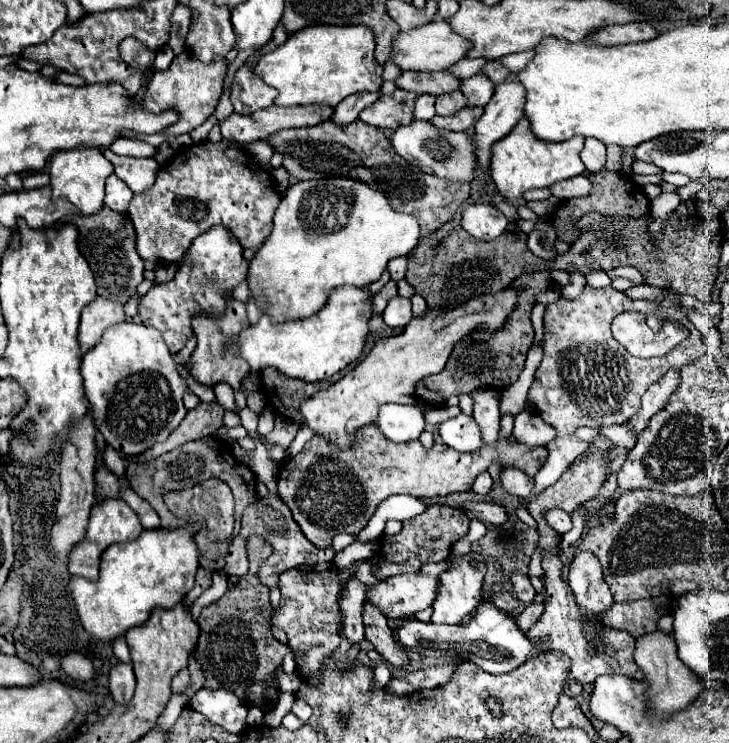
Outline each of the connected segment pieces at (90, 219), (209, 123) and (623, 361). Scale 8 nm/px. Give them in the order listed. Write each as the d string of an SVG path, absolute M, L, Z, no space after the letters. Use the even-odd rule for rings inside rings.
M105 206L95 216L67 216L59 226L61 224L73 224L79 230L79 252L91 266L97 294L125 304L143 282L143 260L135 250L135 230L129 216L111 212L111 208Z
M213 114L213 116L209 116L209 120L205 120L201 126L197 126L193 132L191 132L191 136L193 136L193 140L195 142L203 142L205 138L207 138L207 134L209 134L209 130L213 128L217 124L217 116Z
M585 286L583 296L579 300L559 298L557 302L547 306L545 328L549 330L549 334L543 344L543 360L535 372L535 382L529 390L529 396L533 398L539 416L547 424L557 428L559 436L547 444L549 458L535 476L533 496L529 500L523 500L523 504L531 502L547 486L555 484L571 462L579 460L583 454L589 452L591 444L575 438L575 430L579 426L599 428L623 424L639 410L641 396L645 394L649 384L659 380L669 368L685 366L689 360L693 362L703 354L701 332L687 320L685 314L673 312L671 320L677 320L689 328L689 348L677 348L663 358L651 360L629 356L629 352L625 352L621 344L613 338L611 322L621 312L631 310L655 312L655 306L649 300L629 300L623 292L615 290L613 286L607 288Z

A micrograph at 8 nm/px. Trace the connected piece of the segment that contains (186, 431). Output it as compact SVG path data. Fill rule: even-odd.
M201 402L195 410L189 410L185 420L179 424L179 428L175 428L175 432L161 444L155 444L153 448L149 448L147 456L141 454L139 462L149 462L155 460L157 456L171 452L177 446L183 446L191 440L199 440L205 436L213 436L221 426L223 426L223 406L213 402L213 404L205 404Z

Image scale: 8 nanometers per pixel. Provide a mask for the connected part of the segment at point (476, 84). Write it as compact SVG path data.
M475 74L475 76L463 80L461 84L461 92L465 94L469 108L475 108L475 106L483 108L493 96L493 88L495 86L483 74Z

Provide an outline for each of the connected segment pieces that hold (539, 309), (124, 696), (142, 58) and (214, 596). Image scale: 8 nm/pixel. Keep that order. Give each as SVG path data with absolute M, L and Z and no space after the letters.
M535 304L531 314L531 321L533 324L535 339L533 344L537 344L541 338L543 338L543 325L542 319L546 311L546 305L544 304Z
M117 664L109 672L109 692L117 704L127 704L135 690L133 664Z
M125 38L121 44L119 44L119 50L121 50L121 56L123 60L137 68L137 70L147 70L153 66L153 60L155 60L155 52L151 52L145 44L141 44L139 40L135 38Z
M224 571L213 572L212 584L193 603L191 613L194 620L198 620L201 610L206 605L215 602L227 591L228 575Z

